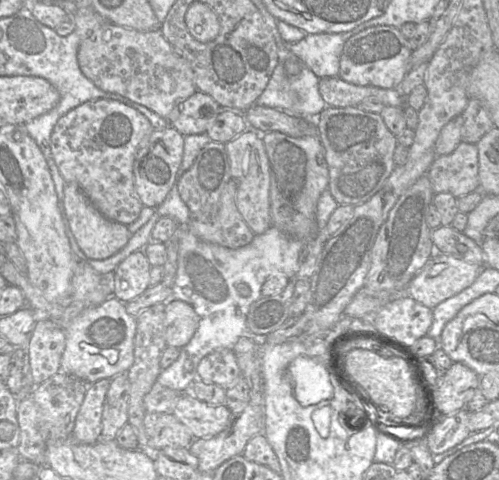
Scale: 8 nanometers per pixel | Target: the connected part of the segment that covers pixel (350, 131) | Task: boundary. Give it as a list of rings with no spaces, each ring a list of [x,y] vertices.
[[[326,106],[315,118],[317,134],[325,149],[325,160],[329,170],[328,189],[339,205],[360,205],[368,201],[385,184],[396,167],[393,159],[397,143],[396,136],[386,127],[379,113],[364,111],[357,106],[344,108]]]

